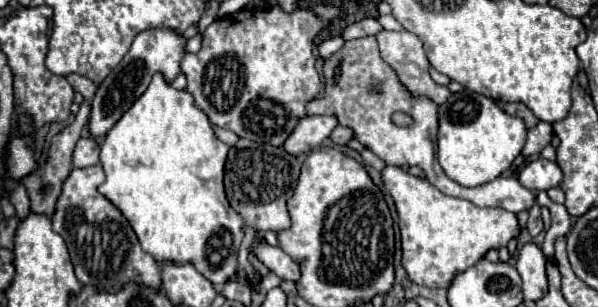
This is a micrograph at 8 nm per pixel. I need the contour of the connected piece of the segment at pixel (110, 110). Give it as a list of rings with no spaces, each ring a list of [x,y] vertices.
[[[149,29],[139,33],[123,61],[105,77],[91,99],[91,115],[87,123],[91,137],[107,135],[115,121],[119,121],[119,117],[145,93],[155,73],[163,73],[163,77],[167,77],[167,83],[173,83],[173,79],[179,75],[179,61],[185,53],[185,43],[187,41],[171,29]]]

